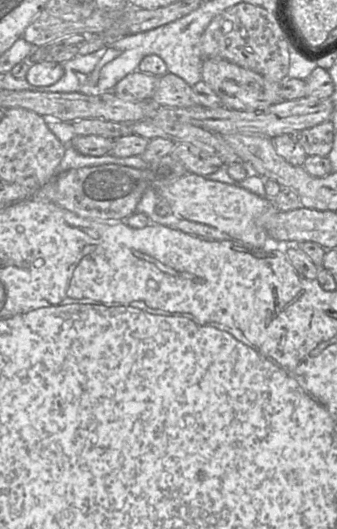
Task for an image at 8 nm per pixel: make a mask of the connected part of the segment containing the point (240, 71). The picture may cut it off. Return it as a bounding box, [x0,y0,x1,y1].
[201,58,280,111]

